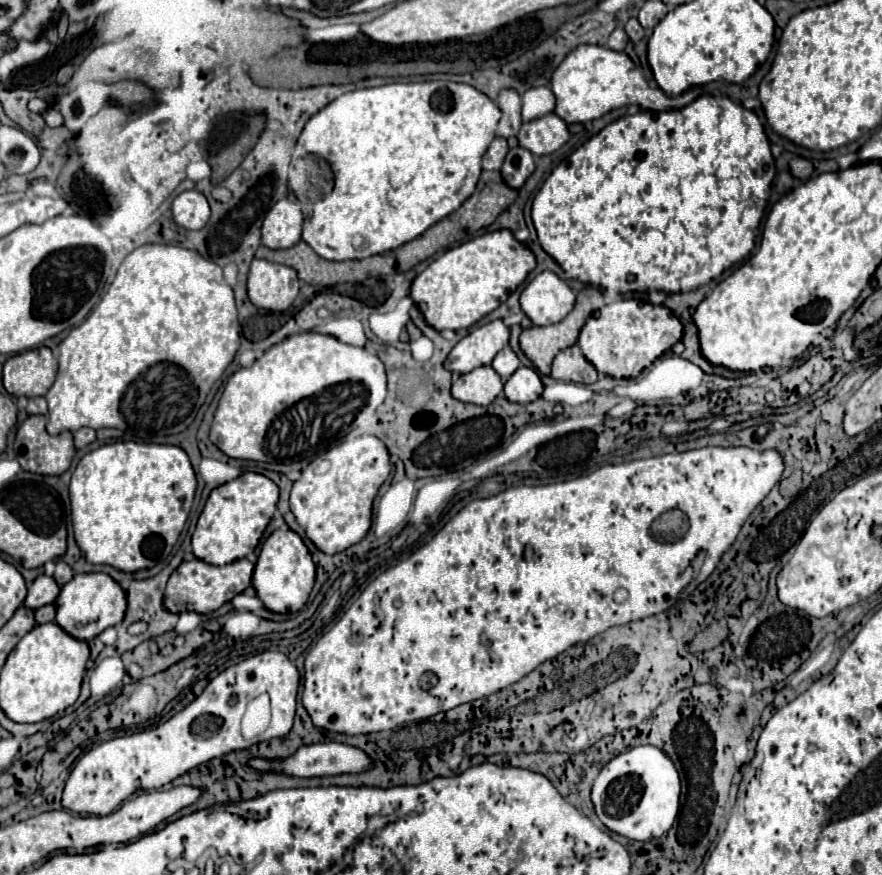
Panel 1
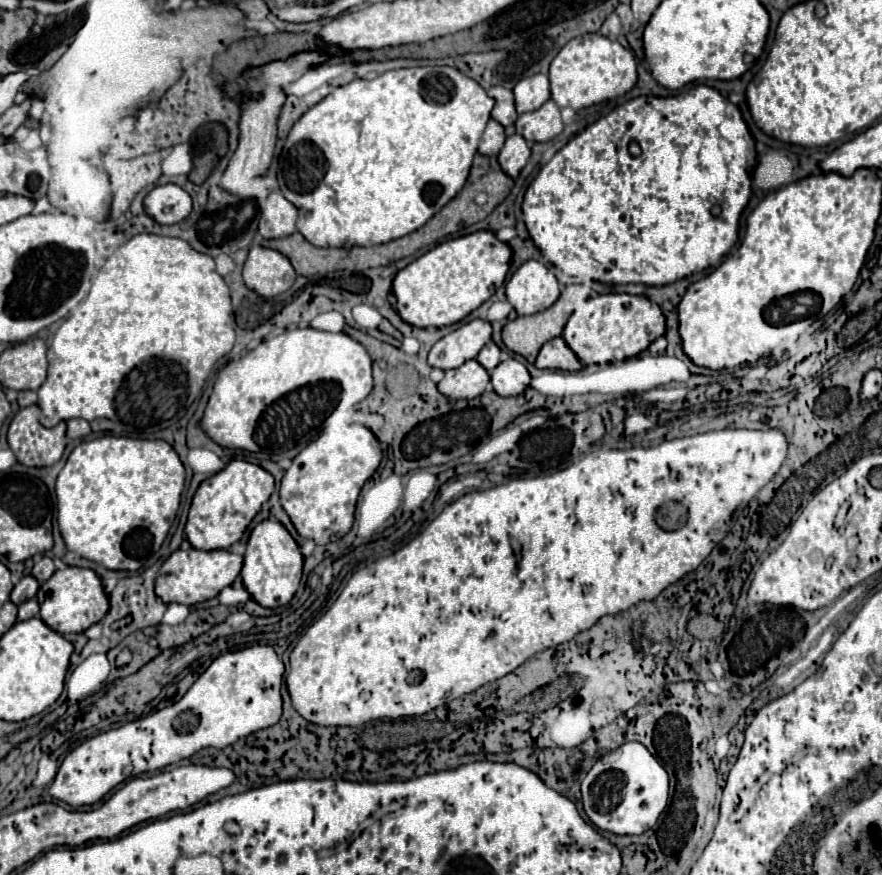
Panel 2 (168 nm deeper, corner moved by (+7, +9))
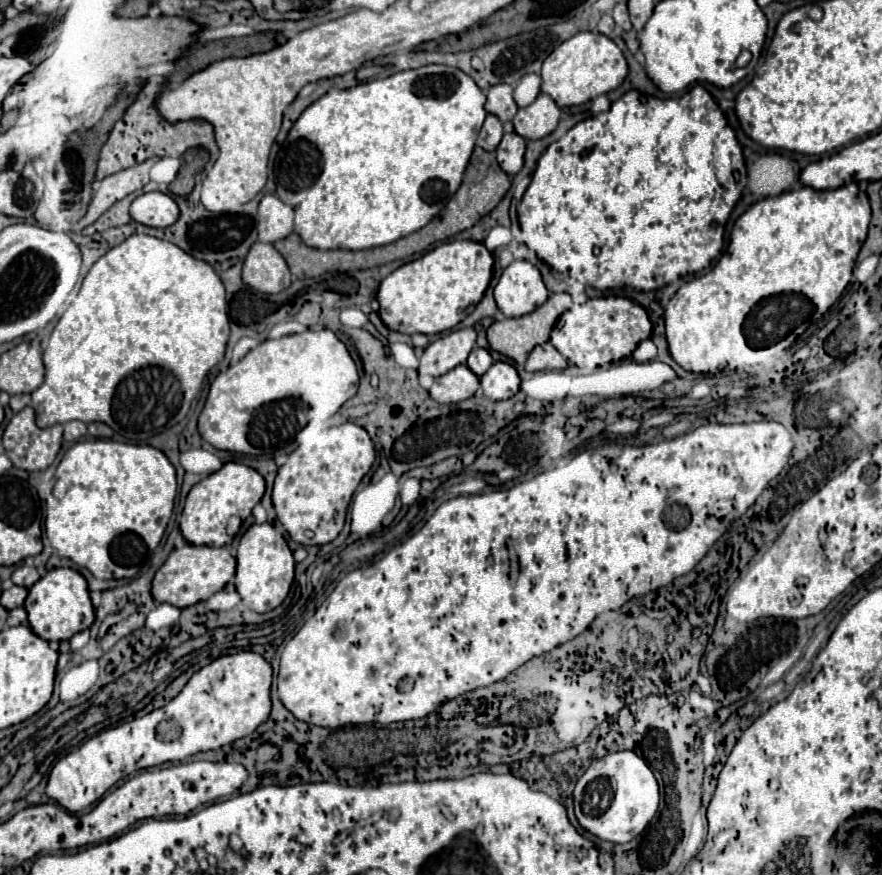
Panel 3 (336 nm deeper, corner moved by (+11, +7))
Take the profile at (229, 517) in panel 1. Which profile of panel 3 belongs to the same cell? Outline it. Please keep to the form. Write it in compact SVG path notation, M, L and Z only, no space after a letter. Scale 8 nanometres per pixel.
M227 462L221 470L213 472L211 476L207 476L205 480L201 480L191 488L185 500L183 514L178 516L179 524L174 528L179 529L187 543L191 542L197 546L227 546L231 542L231 536L227 534L229 518L235 514L241 516L243 520L249 518L255 504L261 502L263 494L265 494L265 478L257 470L245 464Z

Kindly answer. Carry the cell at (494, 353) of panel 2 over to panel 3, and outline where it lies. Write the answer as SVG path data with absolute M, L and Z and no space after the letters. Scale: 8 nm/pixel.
M475 348L467 358L467 366L477 376L483 376L491 364L493 364L493 358L491 358L489 350L485 350L485 348Z

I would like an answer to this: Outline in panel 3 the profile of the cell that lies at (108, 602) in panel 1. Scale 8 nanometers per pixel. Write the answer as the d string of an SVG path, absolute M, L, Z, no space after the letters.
M55 568L47 572L29 588L25 600L25 610L29 614L29 624L47 642L69 640L73 634L89 628L95 620L95 608L89 598L87 580L73 568Z

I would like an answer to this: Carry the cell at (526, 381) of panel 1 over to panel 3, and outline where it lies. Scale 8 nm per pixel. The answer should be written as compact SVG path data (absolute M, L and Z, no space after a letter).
M495 362L483 376L481 388L489 400L507 400L519 392L519 374L507 362Z

